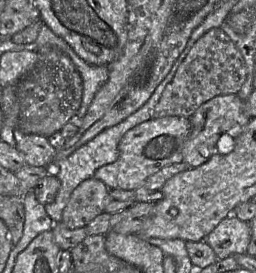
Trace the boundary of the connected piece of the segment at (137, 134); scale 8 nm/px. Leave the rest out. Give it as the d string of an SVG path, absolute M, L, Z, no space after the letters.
M166 116L152 118L128 130L118 144L118 159L98 168L94 178L102 181L110 190L135 191L149 176L160 169L182 161L182 148L190 132L189 118Z

